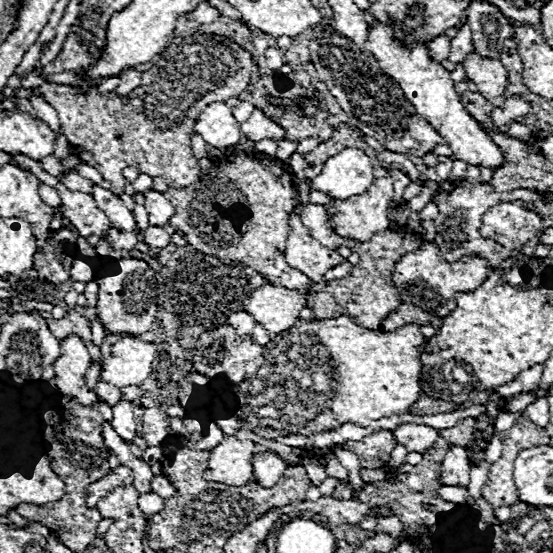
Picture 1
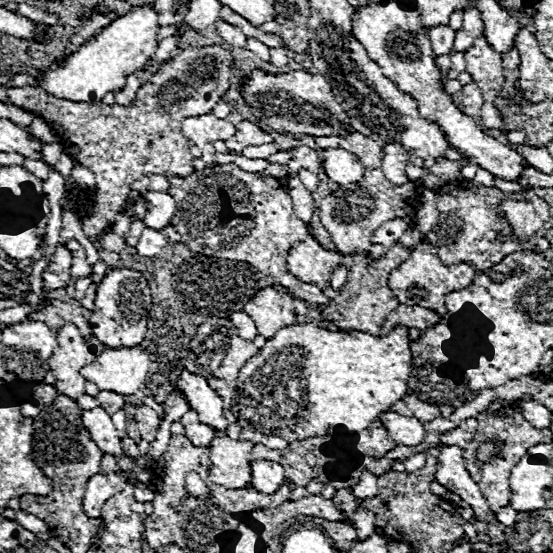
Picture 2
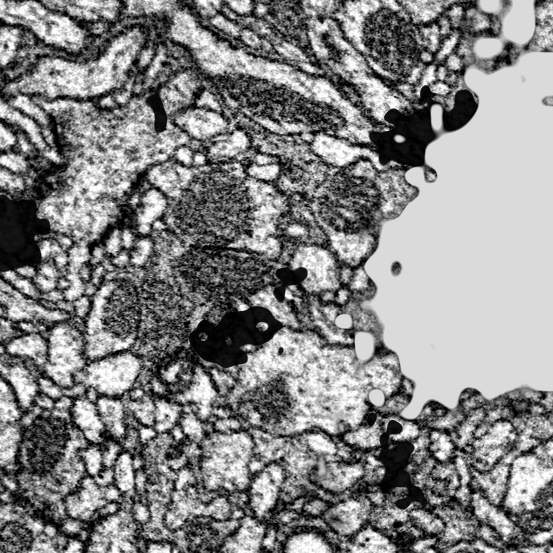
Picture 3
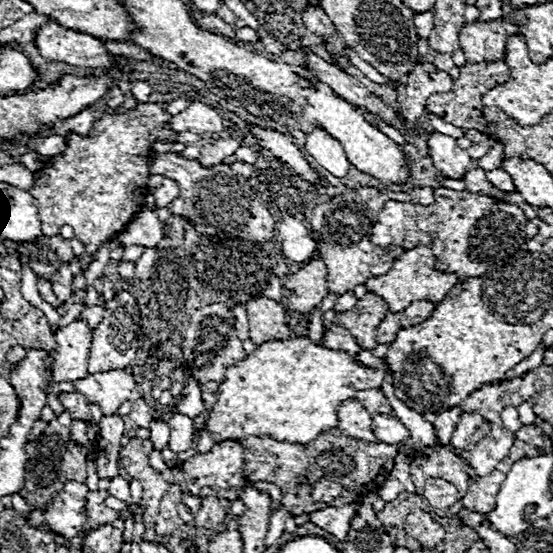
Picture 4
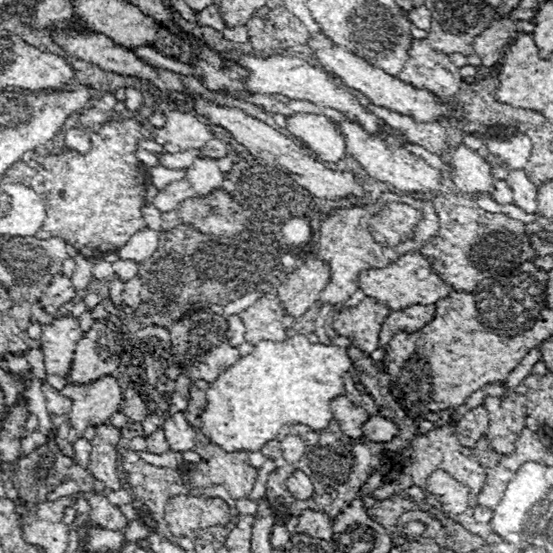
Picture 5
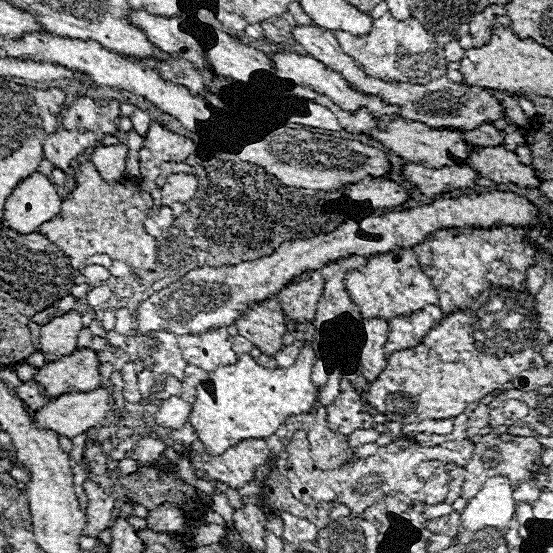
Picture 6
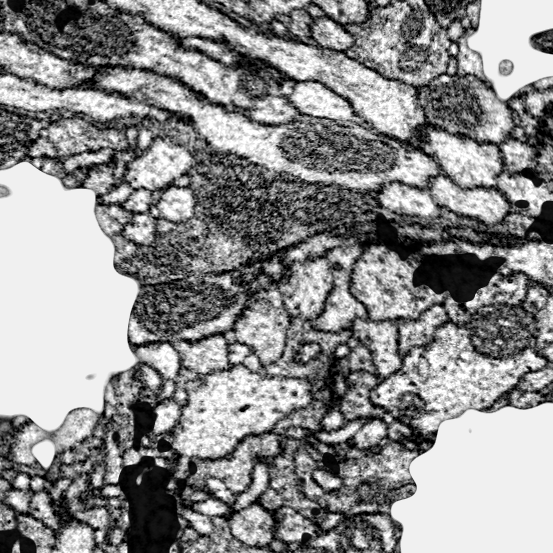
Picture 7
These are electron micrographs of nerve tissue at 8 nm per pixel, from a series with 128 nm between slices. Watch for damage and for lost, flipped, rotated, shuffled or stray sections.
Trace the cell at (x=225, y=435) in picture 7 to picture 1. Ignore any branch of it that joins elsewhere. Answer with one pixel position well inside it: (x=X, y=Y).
(x=327, y=372)

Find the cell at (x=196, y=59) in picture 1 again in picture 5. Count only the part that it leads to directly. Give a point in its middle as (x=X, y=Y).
(x=93, y=200)

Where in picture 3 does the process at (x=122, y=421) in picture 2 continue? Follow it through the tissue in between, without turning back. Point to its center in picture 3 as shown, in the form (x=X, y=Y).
(x=110, y=449)

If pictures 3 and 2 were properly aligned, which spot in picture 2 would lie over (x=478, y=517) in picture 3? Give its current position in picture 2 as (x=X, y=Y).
(x=475, y=523)

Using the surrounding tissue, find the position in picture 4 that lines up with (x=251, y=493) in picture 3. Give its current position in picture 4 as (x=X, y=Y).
(x=241, y=496)

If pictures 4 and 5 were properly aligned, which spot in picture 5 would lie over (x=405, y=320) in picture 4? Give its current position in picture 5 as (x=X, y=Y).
(x=408, y=318)

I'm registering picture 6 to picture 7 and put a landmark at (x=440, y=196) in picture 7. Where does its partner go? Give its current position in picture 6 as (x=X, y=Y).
(x=429, y=184)

